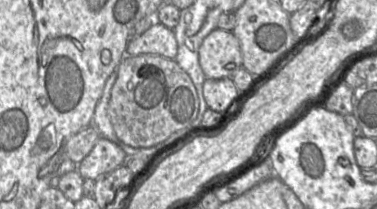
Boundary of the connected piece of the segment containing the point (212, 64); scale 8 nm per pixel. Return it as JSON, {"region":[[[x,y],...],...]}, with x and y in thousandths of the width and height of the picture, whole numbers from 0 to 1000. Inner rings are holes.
{"region":[[[581,134],[560,148],[536,196],[528,306],[546,373],[615,373],[642,321],[642,254],[631,187],[613,148]]]}

